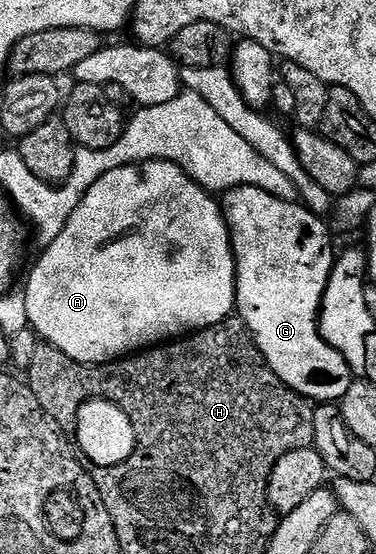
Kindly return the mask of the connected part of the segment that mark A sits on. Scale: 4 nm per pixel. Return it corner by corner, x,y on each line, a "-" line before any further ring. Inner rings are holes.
143,161
140,165
118,167
102,175
102,179
98,179
98,183
86,191
78,211
70,215
70,223
66,223
62,235
58,235
58,239
47,245
43,252
28,277
28,286
22,289
28,313
27,324
40,339
83,365
106,365
173,339
199,333
202,329
229,320
236,309
236,260
232,254
232,236
228,234
228,222
221,202
197,181
190,179
182,167
169,161

